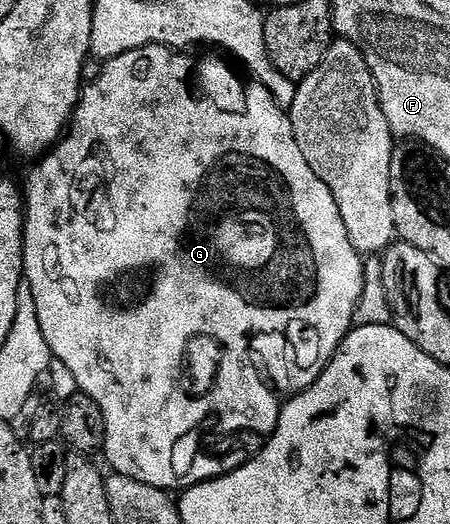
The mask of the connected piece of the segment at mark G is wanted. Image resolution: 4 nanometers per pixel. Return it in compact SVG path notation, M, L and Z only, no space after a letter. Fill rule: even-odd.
M143 44L140 48L129 48L126 52L113 57L104 65L99 78L84 85L81 99L77 101L77 109L73 111L73 119L67 125L67 135L54 147L58 148L54 152L46 151L40 157L42 160L29 172L29 181L23 184L25 201L24 279L31 286L31 294L35 294L35 310L39 314L39 326L43 326L43 334L49 343L50 353L56 359L67 362L71 374L75 374L78 389L86 392L91 398L95 398L95 402L99 402L107 426L103 455L109 459L109 464L113 467L112 471L166 490L173 490L176 484L188 486L222 475L221 463L210 452L205 452L207 429L210 426L216 426L218 430L242 427L261 428L271 434L277 429L283 403L281 397L278 396L281 388L285 394L289 394L302 392L303 389L311 387L319 378L322 370L329 365L329 359L337 353L338 346L345 341L345 335L354 327L353 315L355 306L361 297L363 274L365 273L362 253L357 251L357 247L353 245L353 239L349 237L349 231L341 217L335 194L330 190L329 183L313 169L311 162L307 162L297 141L297 136L293 133L293 124L289 121L286 109L277 105L278 97L271 91L270 85L268 83L260 84L257 80L244 80L239 73L233 72L232 66L227 61L220 60L217 56L197 57L188 56L189 54L188 51L178 50L167 44ZM285 368L289 371L290 377L285 376ZM202 422L205 423L205 430L199 430Z

